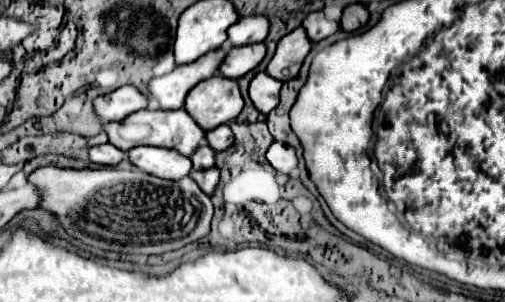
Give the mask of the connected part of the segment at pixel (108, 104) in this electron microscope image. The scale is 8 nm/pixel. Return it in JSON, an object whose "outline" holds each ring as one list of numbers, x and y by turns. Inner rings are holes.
{"outline":[[133,85,119,87,117,91,95,99,95,111,103,119,103,123,121,121,129,113,135,113,145,107,147,107,147,97]]}

